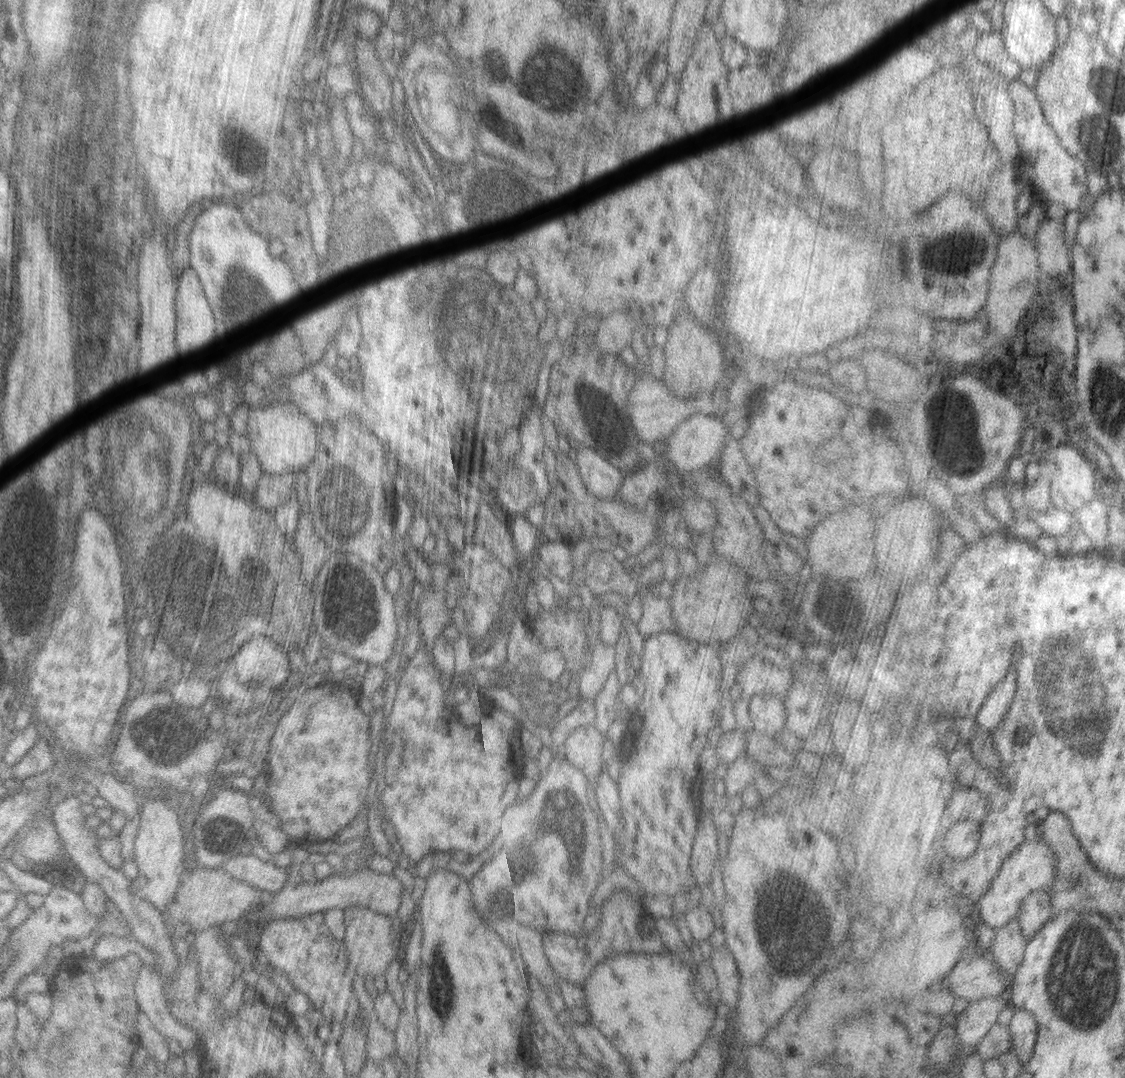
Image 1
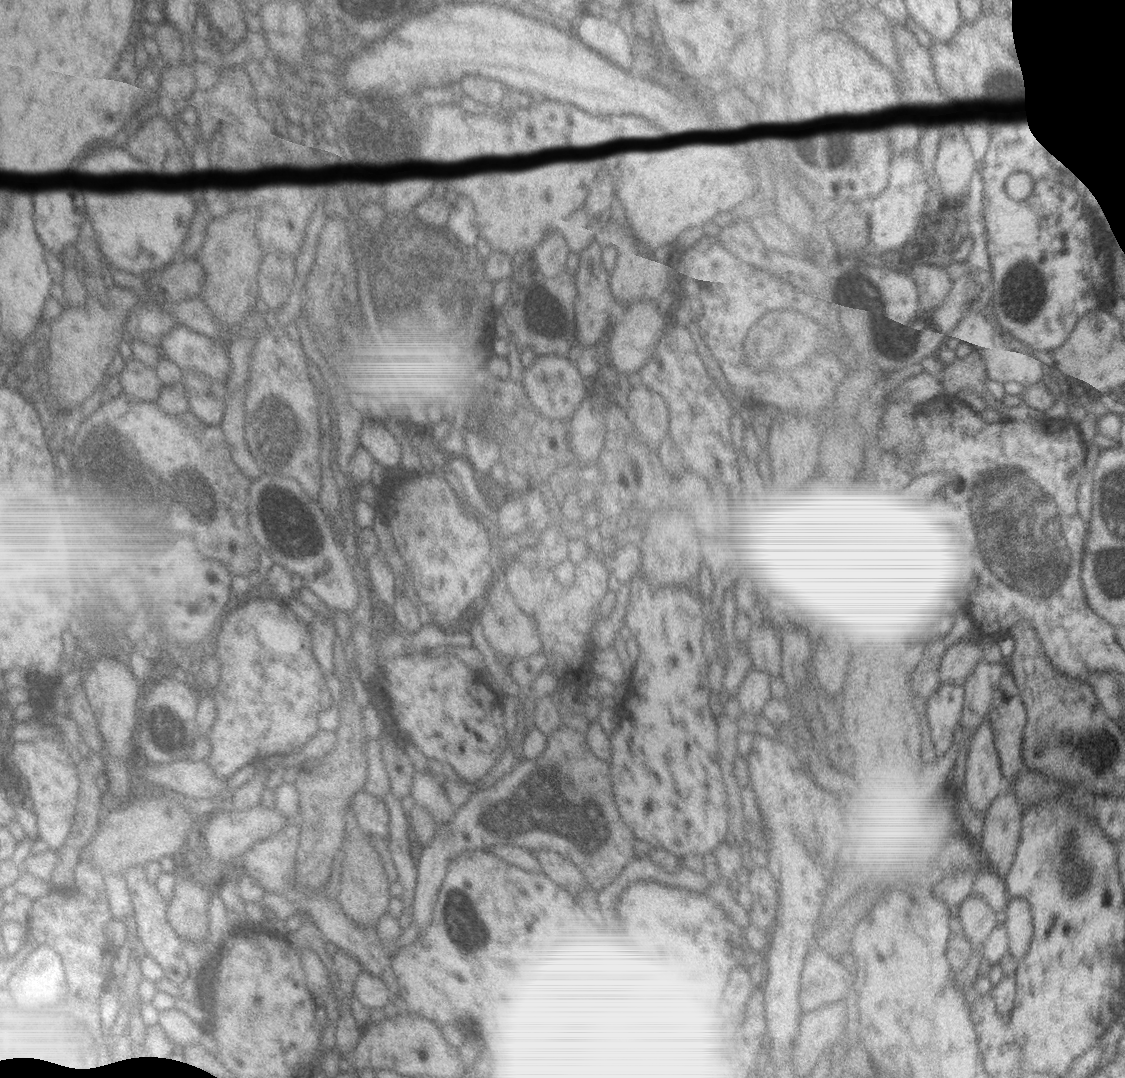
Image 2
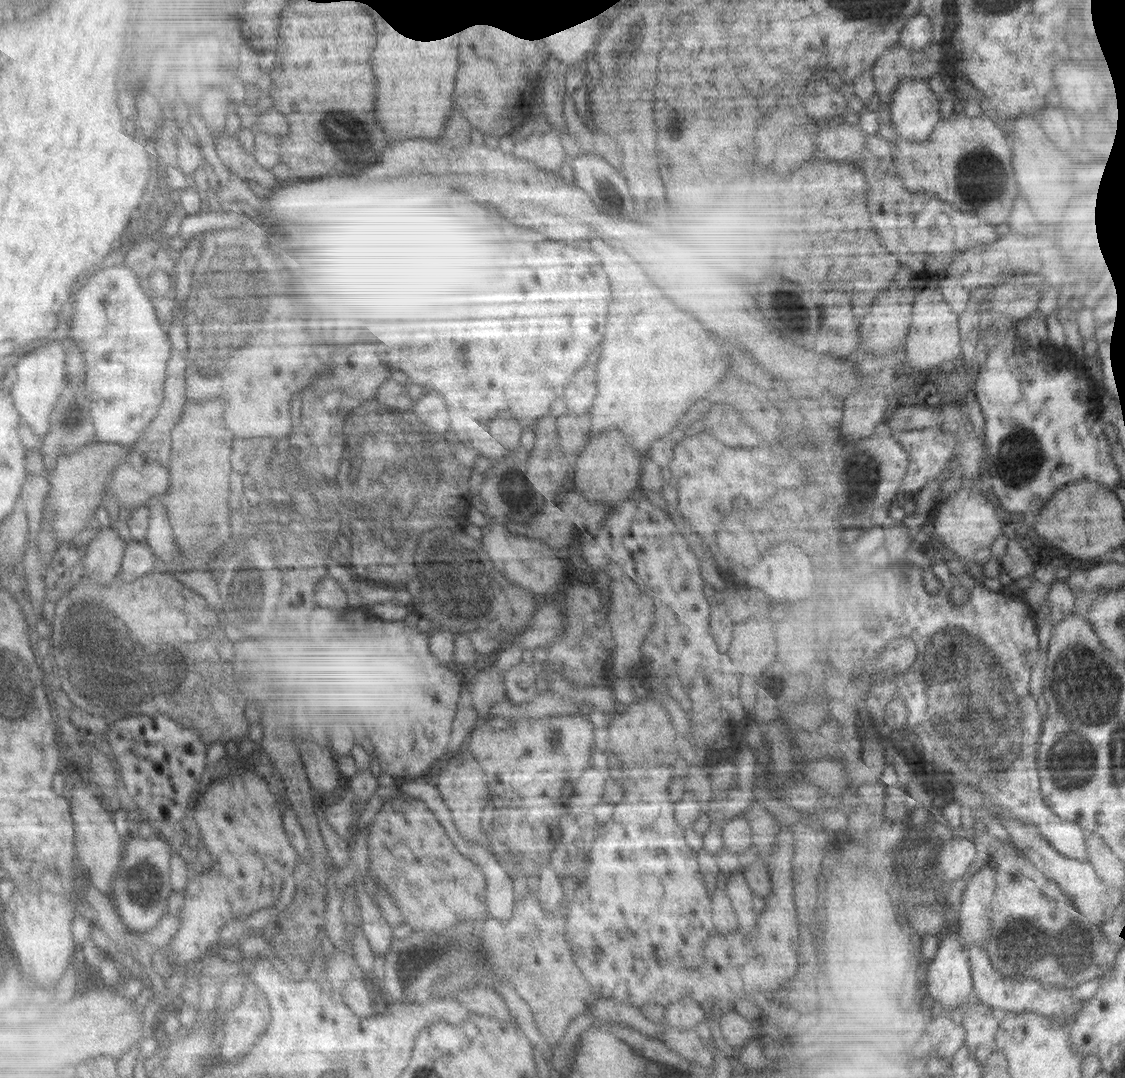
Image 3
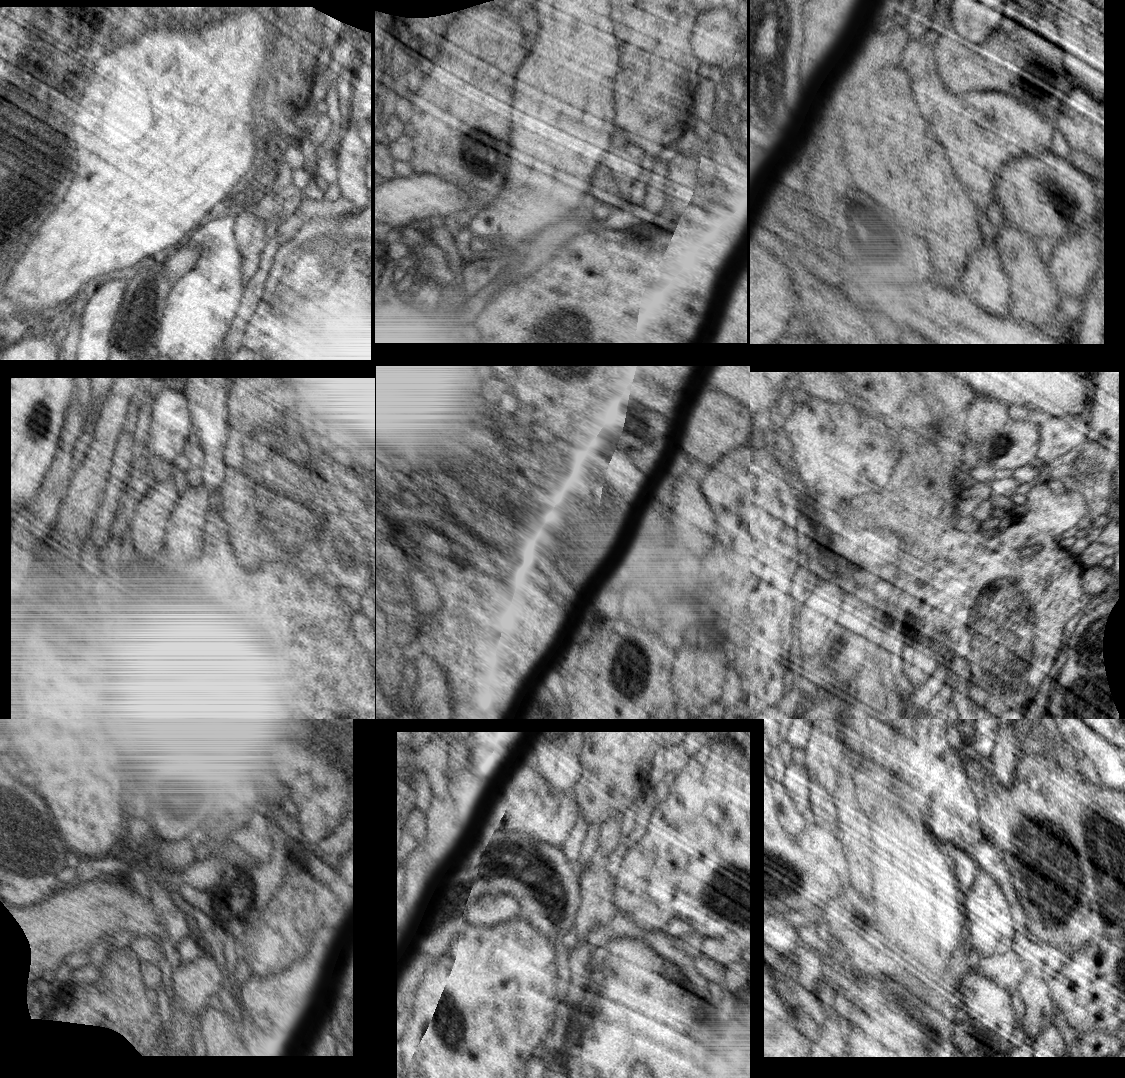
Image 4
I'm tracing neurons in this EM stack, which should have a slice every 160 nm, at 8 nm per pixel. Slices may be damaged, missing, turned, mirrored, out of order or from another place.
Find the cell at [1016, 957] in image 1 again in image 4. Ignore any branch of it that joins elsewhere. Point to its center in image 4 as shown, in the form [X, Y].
[1035, 991]

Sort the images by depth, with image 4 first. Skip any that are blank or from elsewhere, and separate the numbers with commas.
4, 3, 2, 1

